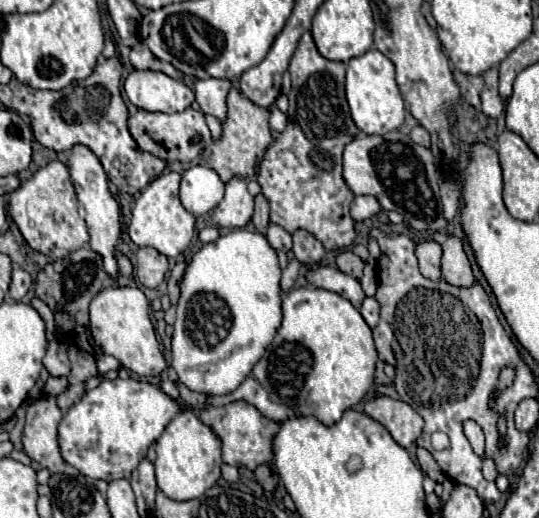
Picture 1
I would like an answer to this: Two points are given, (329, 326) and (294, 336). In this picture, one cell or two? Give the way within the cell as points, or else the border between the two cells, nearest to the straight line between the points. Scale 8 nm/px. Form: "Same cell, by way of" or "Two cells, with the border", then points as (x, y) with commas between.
Same cell, by way of (324, 322)

